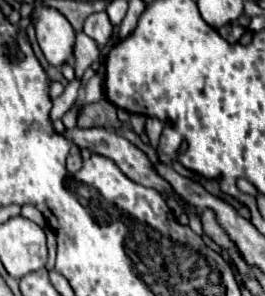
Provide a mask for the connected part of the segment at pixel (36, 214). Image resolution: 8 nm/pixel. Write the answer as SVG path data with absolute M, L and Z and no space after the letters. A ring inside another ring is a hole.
M24 205L22 207L22 215L26 217L26 219L30 219L30 221L34 221L34 223L38 223L40 227L44 227L46 225L46 219L44 219L44 215L34 207L34 205Z

